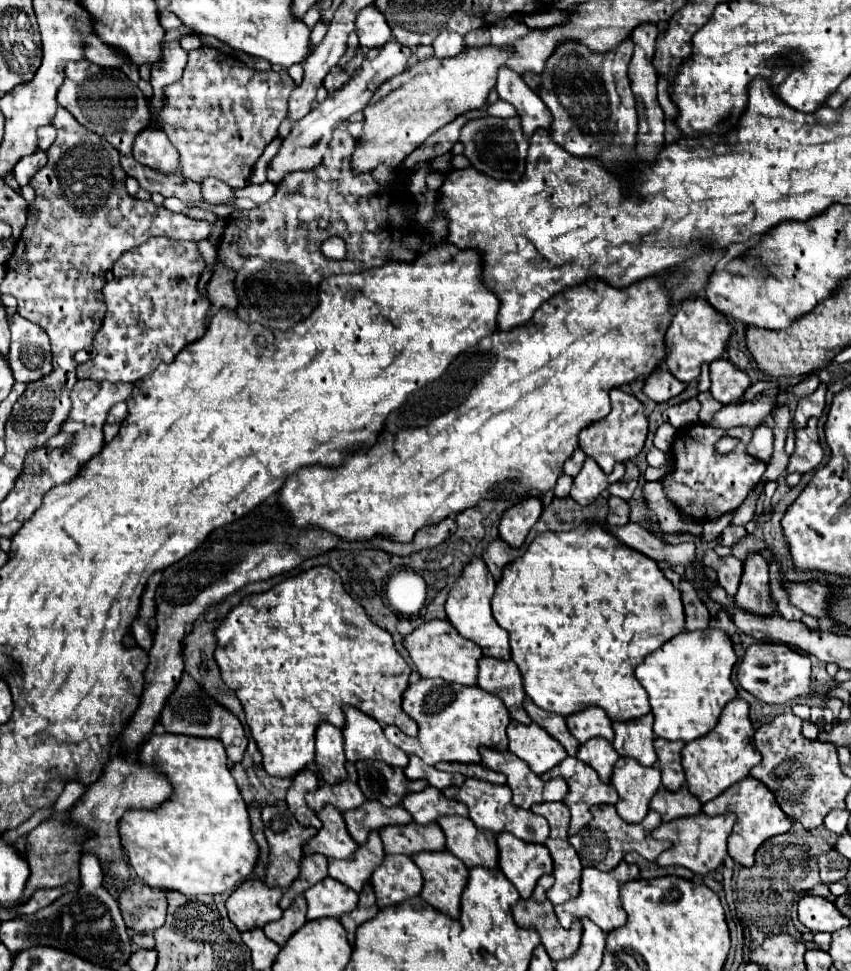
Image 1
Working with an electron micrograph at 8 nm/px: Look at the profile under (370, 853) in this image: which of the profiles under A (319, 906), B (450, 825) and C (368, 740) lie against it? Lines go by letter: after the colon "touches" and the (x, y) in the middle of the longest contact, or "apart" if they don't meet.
A: touches (343, 884)
B: apart
C: apart

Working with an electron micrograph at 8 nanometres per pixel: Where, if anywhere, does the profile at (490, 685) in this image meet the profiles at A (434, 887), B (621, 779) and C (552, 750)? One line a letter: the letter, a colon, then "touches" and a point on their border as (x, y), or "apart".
A: apart
B: apart
C: touches (521, 722)

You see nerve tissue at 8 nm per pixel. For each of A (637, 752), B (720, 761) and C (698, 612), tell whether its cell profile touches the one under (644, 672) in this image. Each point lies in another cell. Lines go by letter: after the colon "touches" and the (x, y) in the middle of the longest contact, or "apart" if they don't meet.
A: touches (653, 724)
B: touches (715, 724)
C: touches (698, 629)

